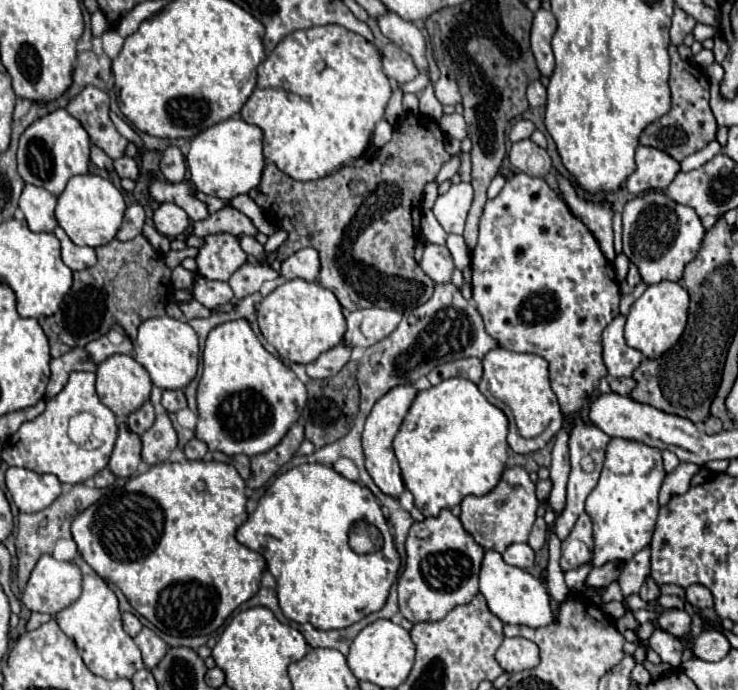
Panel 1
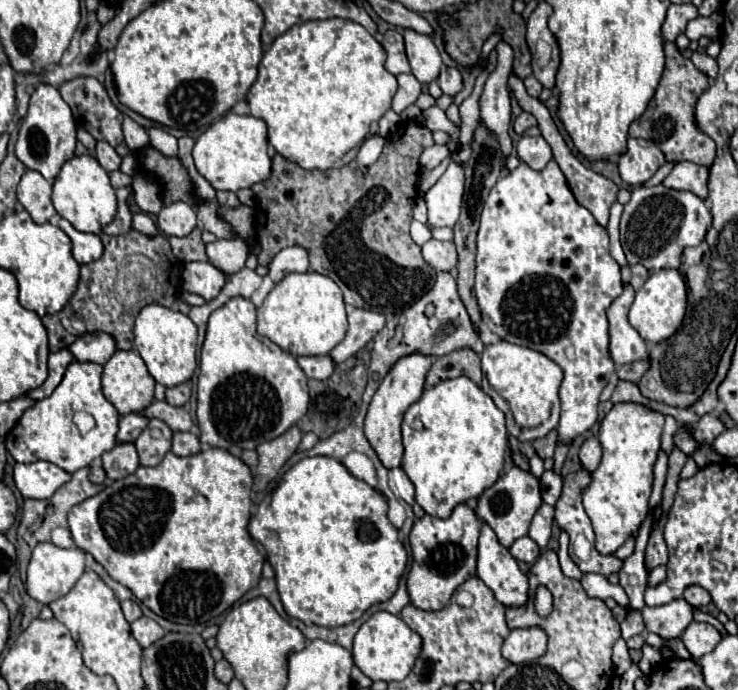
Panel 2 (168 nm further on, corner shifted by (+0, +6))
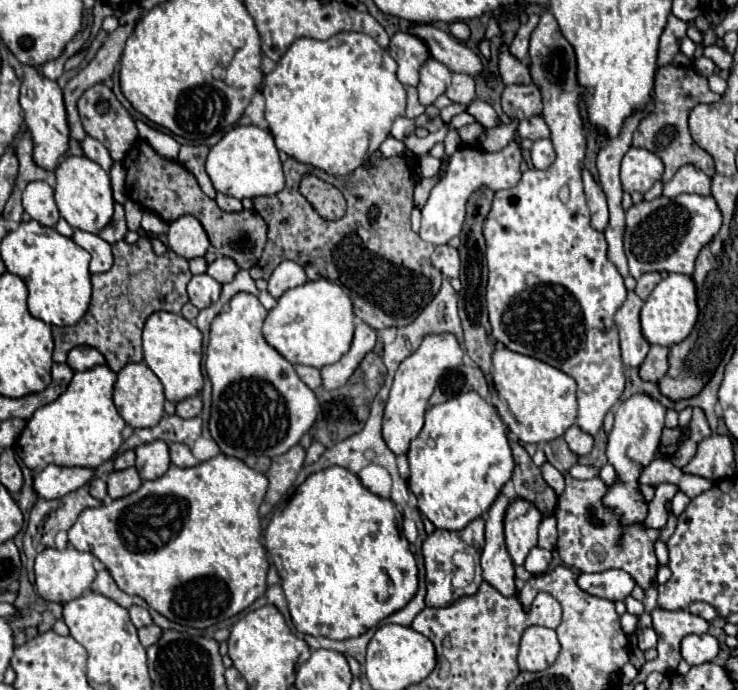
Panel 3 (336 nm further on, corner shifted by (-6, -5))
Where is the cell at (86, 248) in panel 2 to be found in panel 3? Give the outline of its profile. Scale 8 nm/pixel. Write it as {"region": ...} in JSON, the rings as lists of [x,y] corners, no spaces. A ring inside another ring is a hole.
{"region":[[[74,230],[72,240],[84,248],[86,252],[90,252],[92,260],[90,260],[90,272],[108,272],[112,268],[112,252],[110,252],[110,244],[104,242],[102,238],[98,238],[98,234],[90,234],[84,230]]]}

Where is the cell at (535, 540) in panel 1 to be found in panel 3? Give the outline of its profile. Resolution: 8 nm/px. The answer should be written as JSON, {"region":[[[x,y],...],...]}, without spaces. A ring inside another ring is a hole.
{"region":[[[548,514],[538,530],[538,546],[546,548],[546,550],[554,550],[556,546],[556,538],[558,538],[558,530],[556,530],[556,518],[554,514]]]}

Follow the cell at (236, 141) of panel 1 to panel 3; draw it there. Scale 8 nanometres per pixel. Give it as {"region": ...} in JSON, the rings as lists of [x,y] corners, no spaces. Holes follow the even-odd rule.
{"region":[[[252,124],[232,128],[222,136],[216,146],[210,148],[210,154],[206,158],[206,172],[218,192],[238,200],[272,196],[284,188],[284,174],[278,158],[278,148],[274,146],[274,138],[268,130]]]}

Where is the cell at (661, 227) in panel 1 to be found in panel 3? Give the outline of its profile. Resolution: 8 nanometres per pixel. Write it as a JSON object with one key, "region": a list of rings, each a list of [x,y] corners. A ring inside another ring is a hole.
{"region":[[[680,194],[676,198],[660,196],[652,202],[642,200],[626,212],[626,232],[624,232],[624,252],[628,258],[630,274],[640,278],[646,272],[676,272],[692,274],[694,260],[700,250],[716,236],[722,226],[722,214],[718,212],[716,200],[712,196]]]}

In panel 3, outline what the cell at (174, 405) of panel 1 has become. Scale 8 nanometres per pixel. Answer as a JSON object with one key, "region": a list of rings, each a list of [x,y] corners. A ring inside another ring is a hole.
{"region":[[[190,396],[190,398],[176,404],[176,414],[180,418],[194,418],[194,416],[200,414],[200,410],[202,410],[200,396]]]}

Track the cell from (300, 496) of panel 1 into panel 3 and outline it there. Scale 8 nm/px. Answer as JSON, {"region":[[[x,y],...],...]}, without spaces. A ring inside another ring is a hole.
{"region":[[[332,466],[332,468],[320,470],[320,472],[314,472],[312,476],[308,476],[298,486],[298,490],[290,498],[290,502],[272,514],[270,524],[266,528],[266,534],[264,534],[264,546],[266,546],[268,556],[272,558],[276,570],[278,570],[280,580],[282,580],[282,590],[284,590],[286,600],[288,600],[288,610],[290,610],[292,622],[294,622],[298,632],[310,634],[310,636],[326,636],[326,638],[332,638],[332,640],[354,638],[354,636],[364,634],[368,628],[376,626],[380,620],[384,620],[386,616],[398,612],[400,608],[404,608],[408,604],[408,600],[418,590],[418,568],[416,568],[416,560],[410,552],[408,540],[398,530],[400,524],[402,524],[402,514],[396,510],[396,504],[390,498],[380,498],[380,496],[372,494],[368,488],[362,486],[362,482],[358,480],[356,474],[348,472],[342,466]]]}

